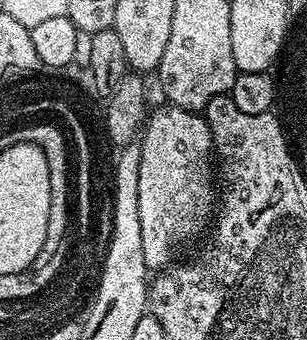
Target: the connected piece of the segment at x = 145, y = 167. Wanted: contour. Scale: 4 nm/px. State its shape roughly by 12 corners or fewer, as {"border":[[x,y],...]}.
{"border":[[150,111],[139,136],[143,262],[164,269],[215,216],[204,115]]}

